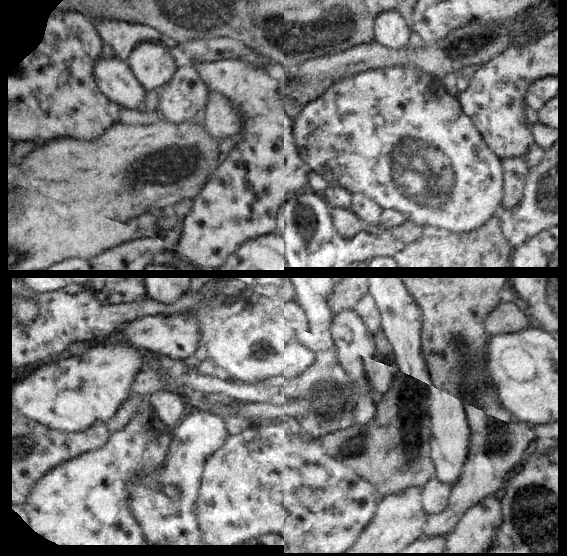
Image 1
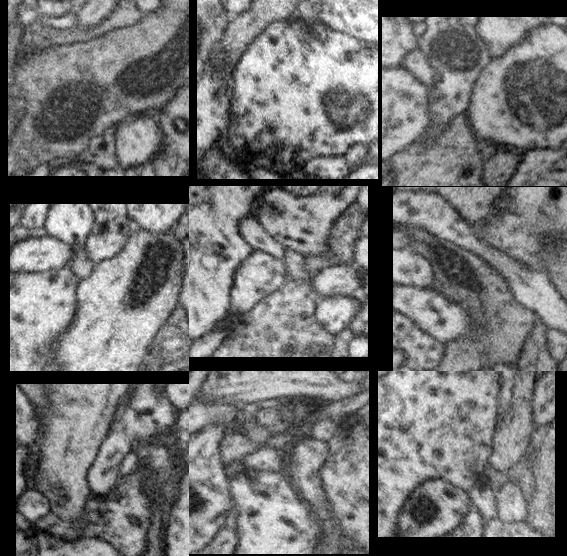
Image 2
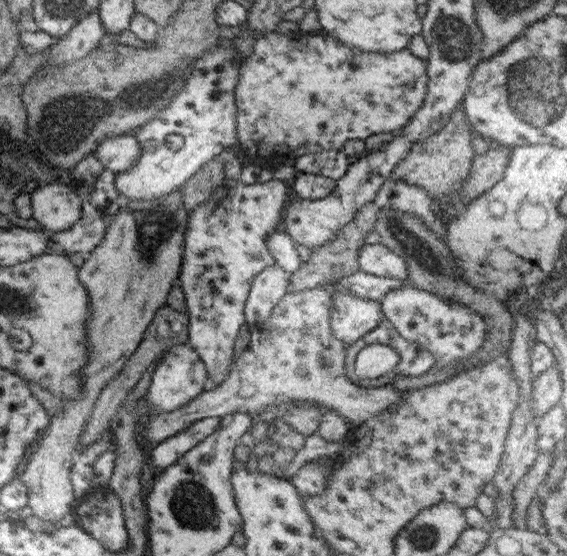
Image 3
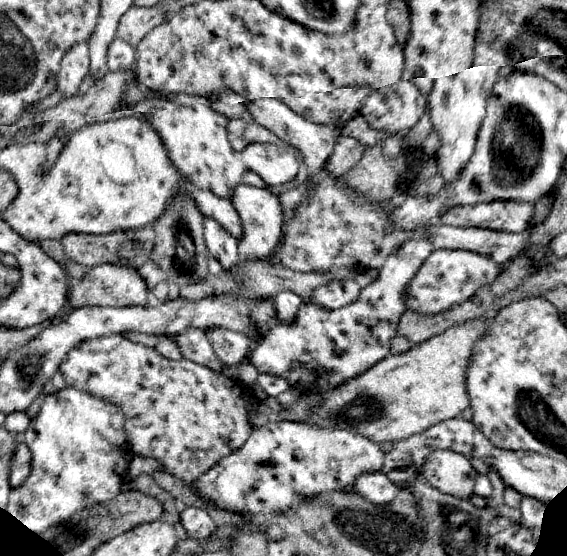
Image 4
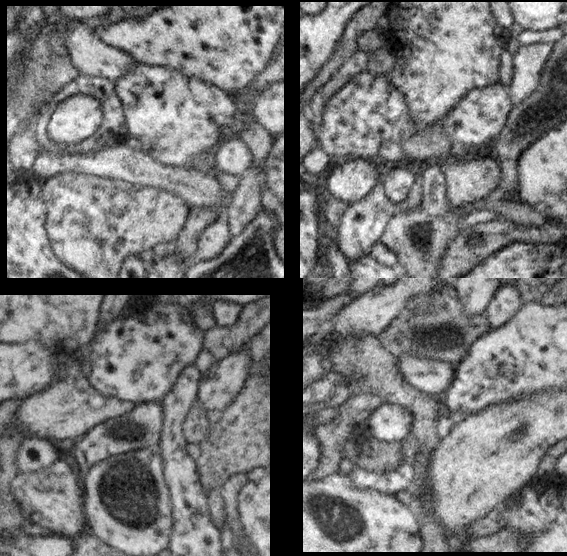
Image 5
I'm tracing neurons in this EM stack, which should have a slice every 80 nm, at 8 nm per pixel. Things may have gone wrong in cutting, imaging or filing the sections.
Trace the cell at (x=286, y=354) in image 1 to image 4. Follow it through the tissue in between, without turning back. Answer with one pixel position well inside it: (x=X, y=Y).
(x=260, y=211)

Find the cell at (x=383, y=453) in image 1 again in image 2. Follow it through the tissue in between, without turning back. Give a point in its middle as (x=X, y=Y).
(x=457, y=274)

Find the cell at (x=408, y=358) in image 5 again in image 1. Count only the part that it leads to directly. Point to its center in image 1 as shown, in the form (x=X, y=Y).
(x=272, y=160)

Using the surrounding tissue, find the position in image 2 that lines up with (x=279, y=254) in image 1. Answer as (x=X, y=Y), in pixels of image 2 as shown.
(x=264, y=261)

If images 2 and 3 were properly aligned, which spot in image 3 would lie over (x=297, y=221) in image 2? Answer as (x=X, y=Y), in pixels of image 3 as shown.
(x=312, y=226)

